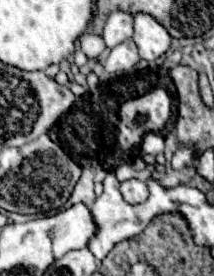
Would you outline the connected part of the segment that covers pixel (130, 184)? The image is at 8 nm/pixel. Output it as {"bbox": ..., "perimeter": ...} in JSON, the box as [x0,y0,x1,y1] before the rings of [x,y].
{"bbox":[122,179,148,203],"perimeter":[[[128,179],[122,181],[122,197],[128,203],[144,203],[148,199],[148,187],[140,179]]]}

